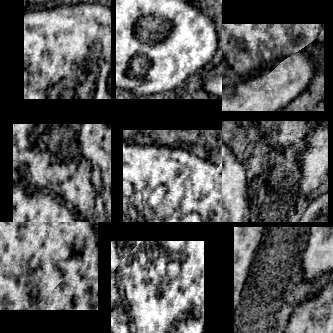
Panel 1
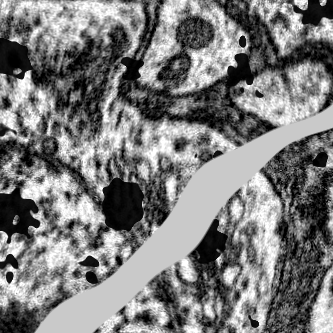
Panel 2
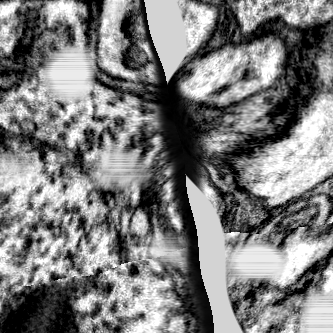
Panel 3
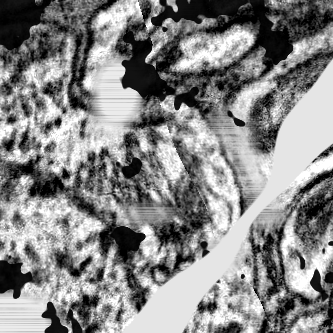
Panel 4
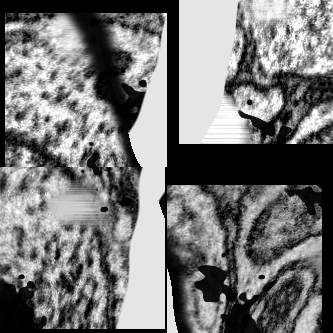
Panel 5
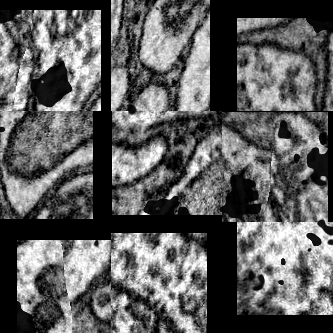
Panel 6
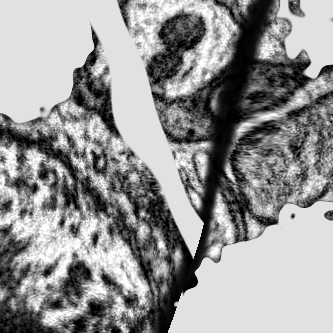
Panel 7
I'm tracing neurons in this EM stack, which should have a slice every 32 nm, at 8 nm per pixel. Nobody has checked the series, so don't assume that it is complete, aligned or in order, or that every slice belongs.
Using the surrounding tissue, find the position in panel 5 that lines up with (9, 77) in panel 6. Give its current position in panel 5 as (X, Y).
(95, 261)

